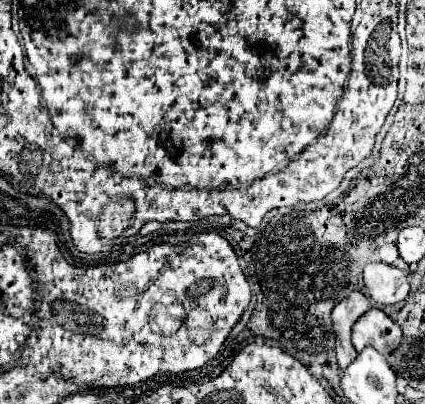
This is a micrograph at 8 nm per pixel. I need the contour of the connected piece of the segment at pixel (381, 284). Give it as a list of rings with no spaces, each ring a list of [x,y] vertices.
[[[383,262],[367,264],[363,270],[365,290],[377,304],[397,304],[409,294],[409,276]]]

